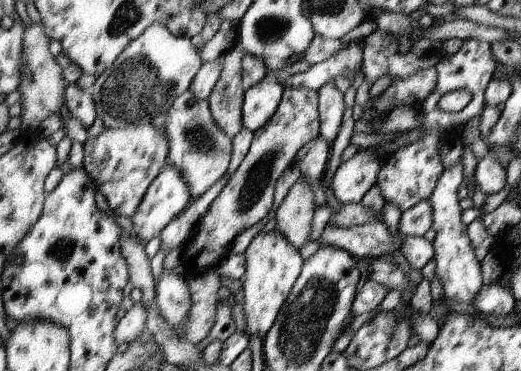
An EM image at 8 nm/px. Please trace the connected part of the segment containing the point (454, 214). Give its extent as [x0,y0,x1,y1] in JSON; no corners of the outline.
[427,161,481,303]

